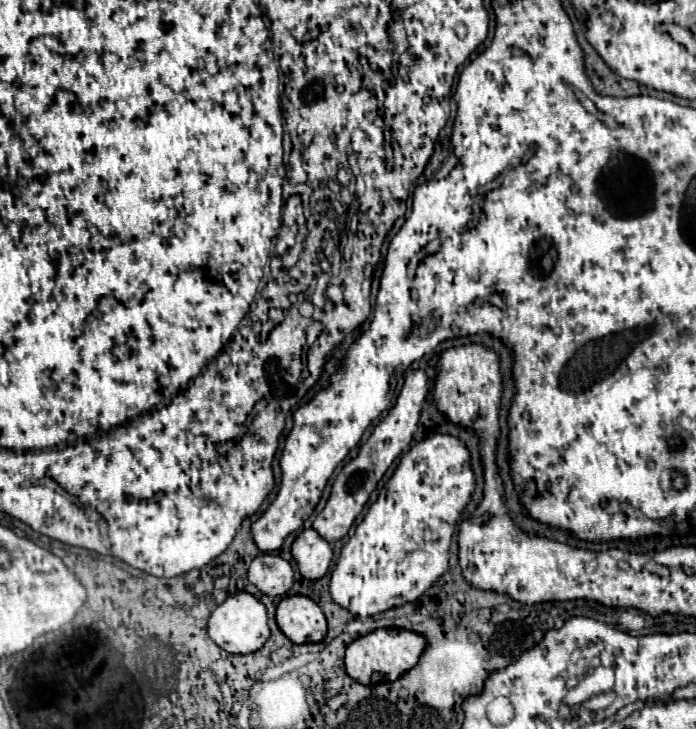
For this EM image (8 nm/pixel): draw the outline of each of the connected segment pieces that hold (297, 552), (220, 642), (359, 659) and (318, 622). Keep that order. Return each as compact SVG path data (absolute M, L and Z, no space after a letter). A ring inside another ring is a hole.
M304 529L292 543L292 557L304 579L316 581L326 575L332 561L332 547L314 531Z
M236 593L236 595L230 595L222 605L218 605L214 613L210 615L208 635L220 649L228 653L248 655L248 653L258 651L270 637L270 629L266 621L268 621L266 607L256 597L252 597L250 593Z
M376 629L364 637L354 639L346 647L346 673L362 683L362 685L378 685L378 683L388 683L396 681L400 675L404 675L408 669L412 669L418 663L418 657L424 649L424 637L412 631L402 631L402 629Z
M286 595L276 607L276 623L292 643L318 643L326 637L326 619L320 607L304 595Z

